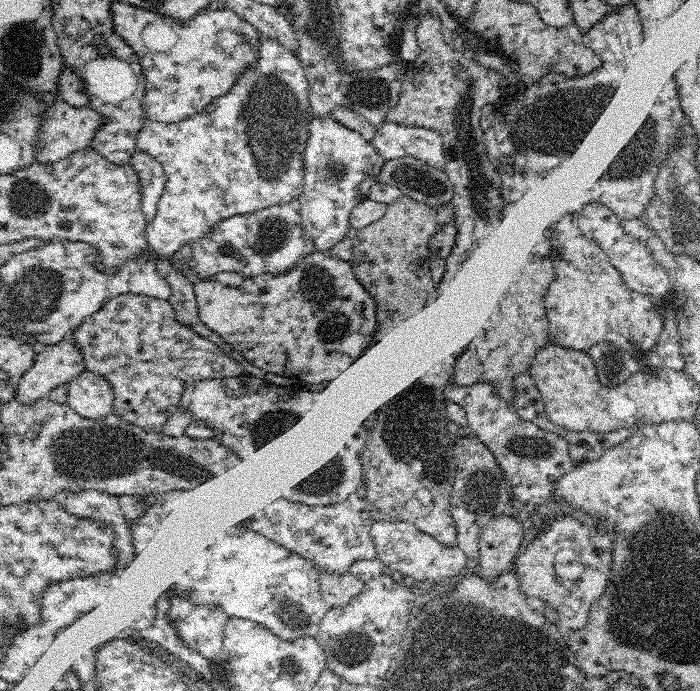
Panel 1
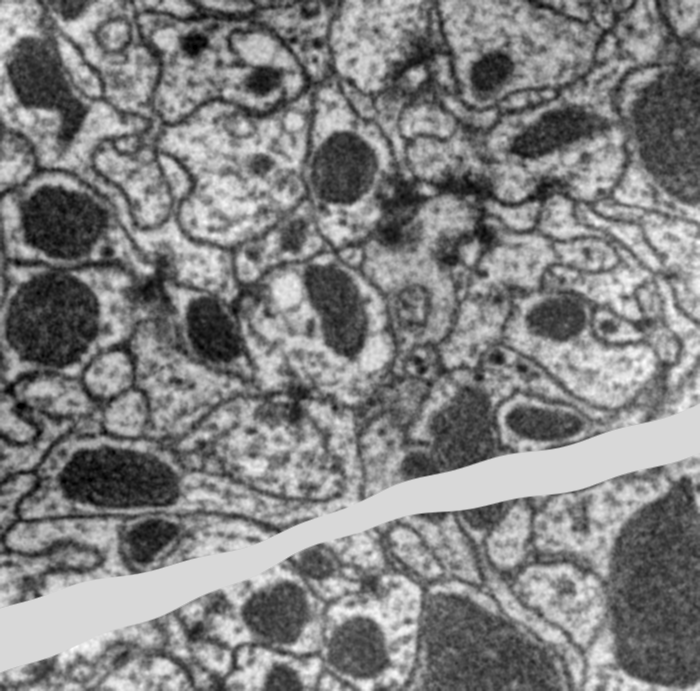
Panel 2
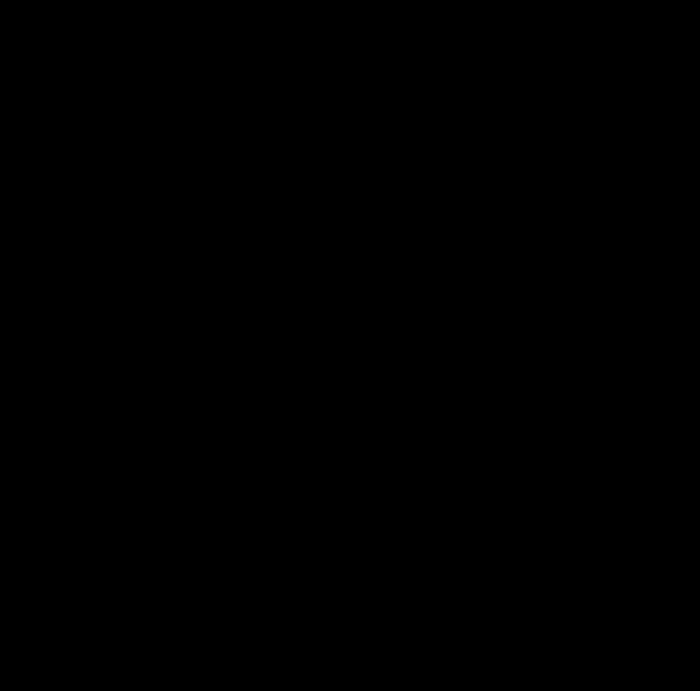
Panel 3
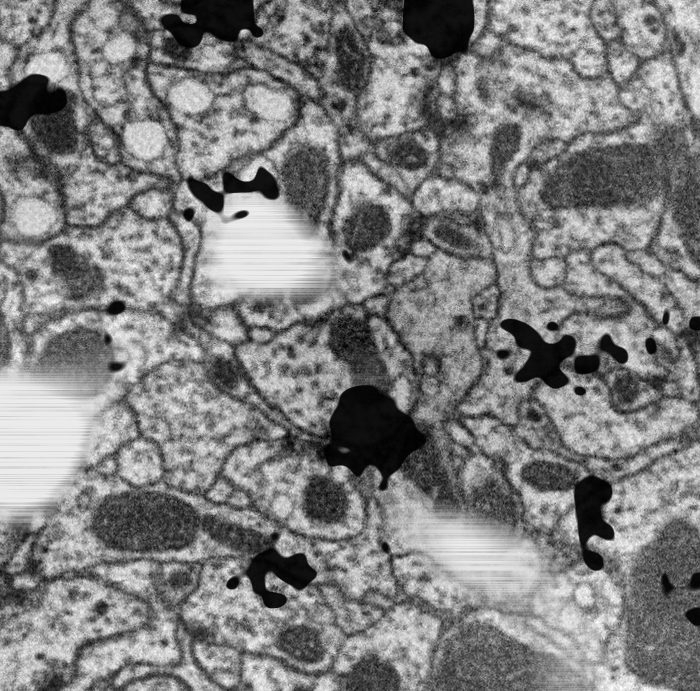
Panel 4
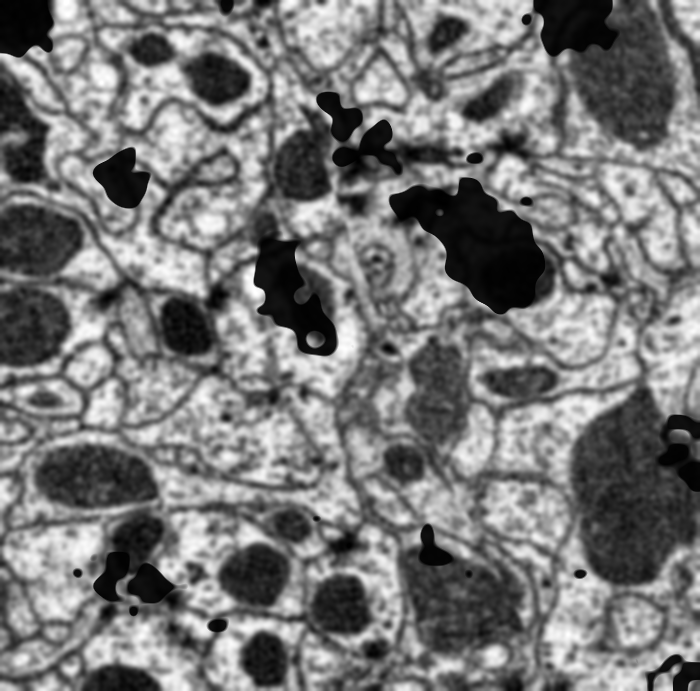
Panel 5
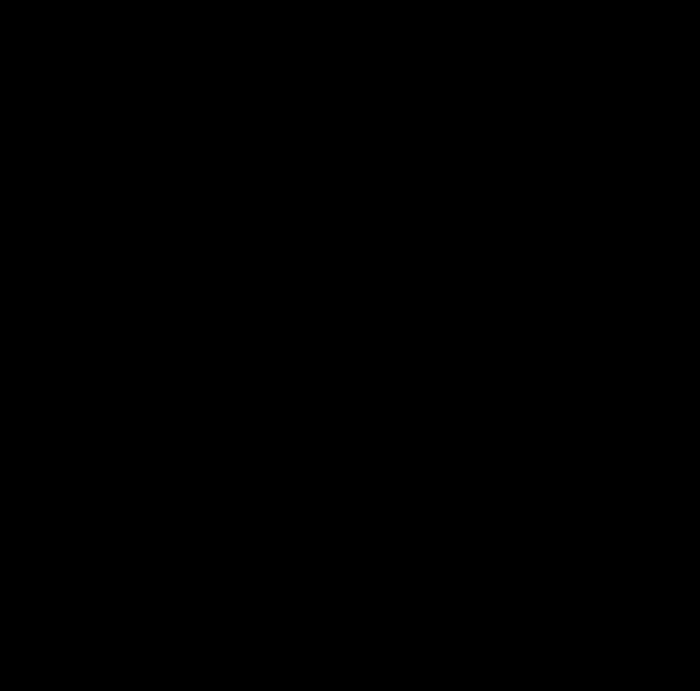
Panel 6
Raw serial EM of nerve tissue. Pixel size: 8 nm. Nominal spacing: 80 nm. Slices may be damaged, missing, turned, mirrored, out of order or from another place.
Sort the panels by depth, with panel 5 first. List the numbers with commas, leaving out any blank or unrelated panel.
5, 2, 4, 1

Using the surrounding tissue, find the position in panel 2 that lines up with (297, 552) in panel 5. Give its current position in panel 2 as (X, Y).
(319, 586)

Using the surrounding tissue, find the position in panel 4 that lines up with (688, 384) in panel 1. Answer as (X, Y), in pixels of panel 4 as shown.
(699, 414)

